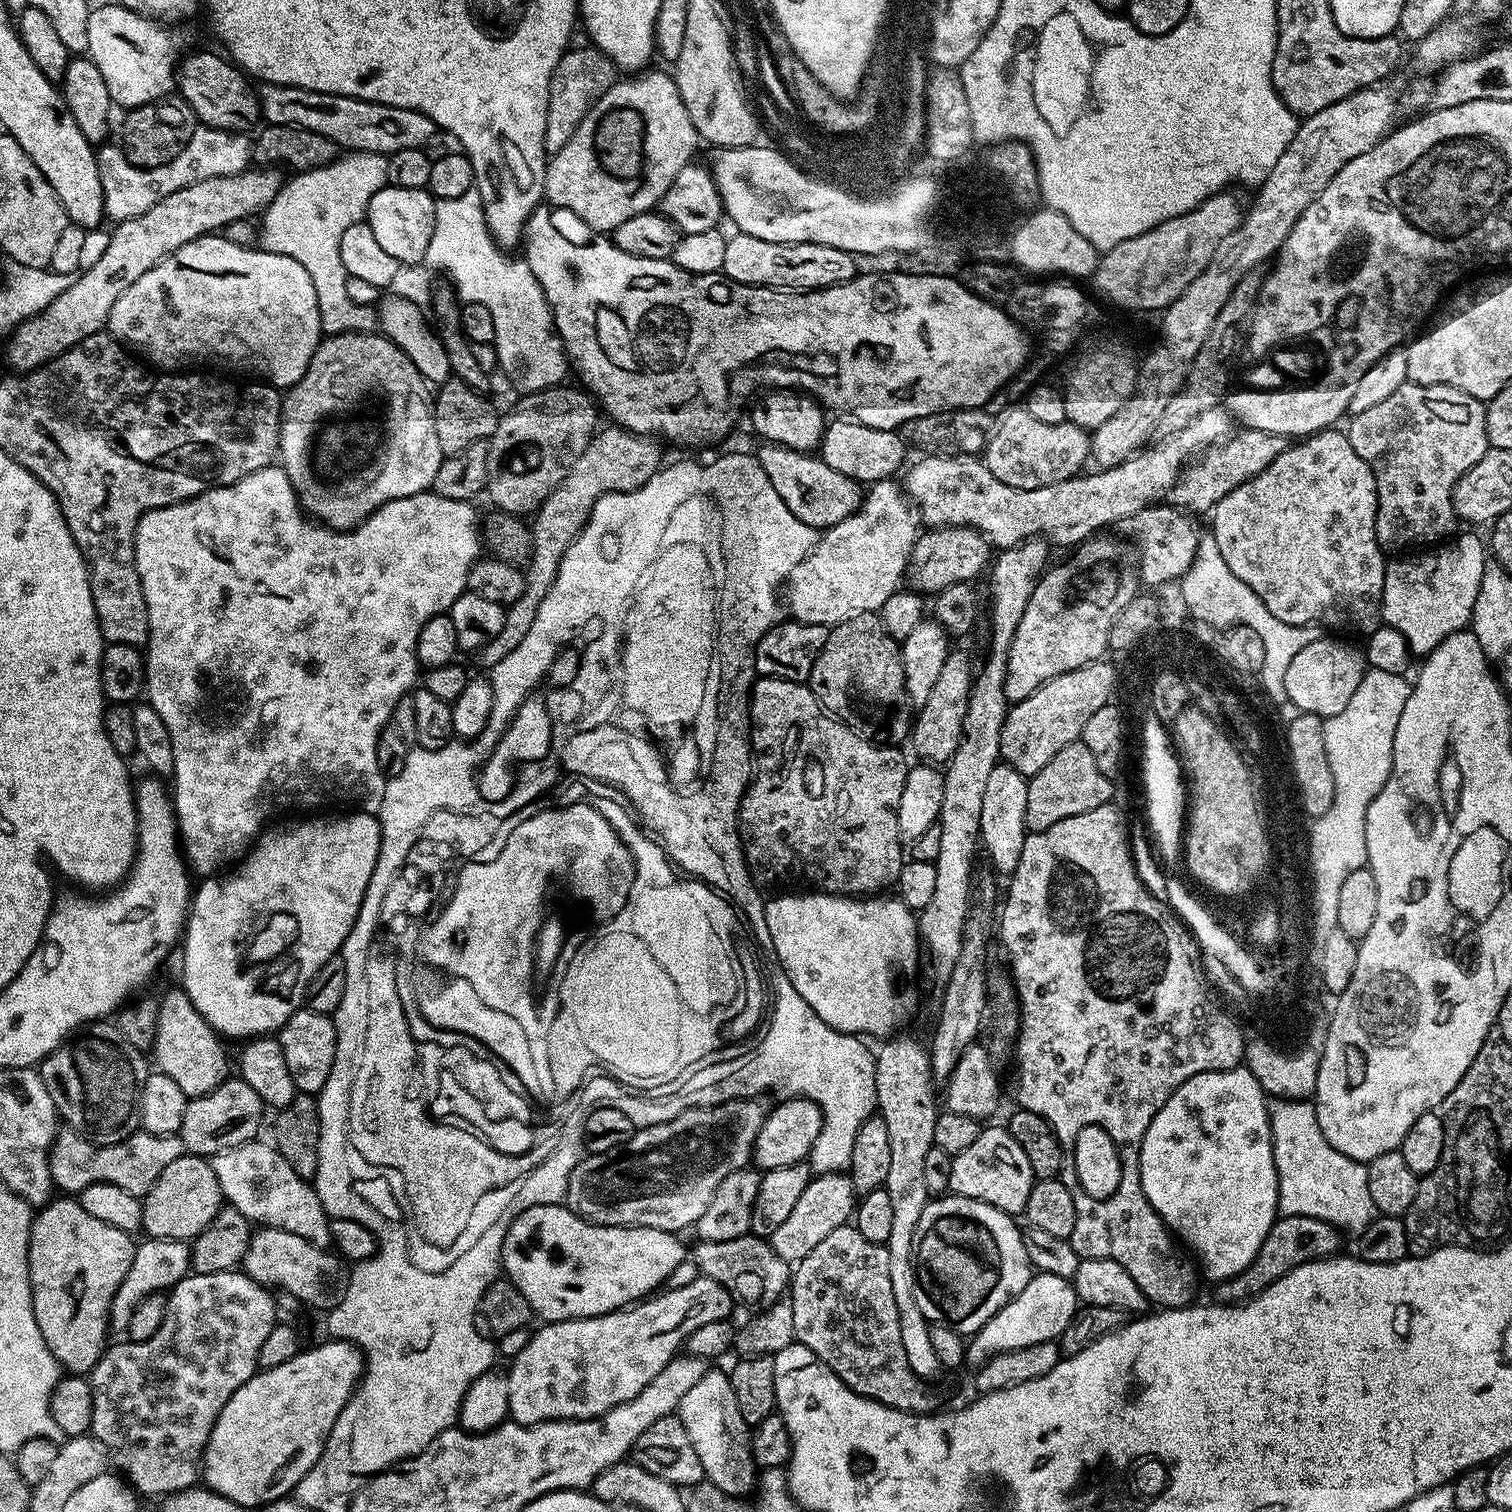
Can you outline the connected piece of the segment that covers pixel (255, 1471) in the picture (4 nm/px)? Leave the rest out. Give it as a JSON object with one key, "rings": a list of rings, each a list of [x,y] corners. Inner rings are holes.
{"rings":[[[335,1338],[325,1341],[317,1348],[305,1347],[290,1362],[282,1362],[282,1366],[257,1371],[230,1394],[230,1402],[222,1406],[222,1414],[218,1414],[214,1430],[210,1430],[202,1457],[202,1480],[212,1491],[238,1502],[246,1510],[259,1509],[295,1493],[298,1482],[310,1474],[326,1446],[330,1430],[334,1430],[334,1422],[338,1422],[338,1414],[342,1414],[365,1373],[364,1353],[356,1345]]]}

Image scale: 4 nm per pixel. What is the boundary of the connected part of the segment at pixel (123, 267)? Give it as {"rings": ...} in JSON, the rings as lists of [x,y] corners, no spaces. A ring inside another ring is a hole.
{"rings":[[[264,166],[259,170],[239,172],[237,176],[199,180],[182,190],[174,190],[174,194],[162,198],[162,202],[150,206],[146,214],[119,221],[111,229],[110,247],[98,263],[83,269],[77,275],[74,286],[58,294],[46,310],[23,320],[12,329],[6,340],[8,364],[12,367],[9,369],[22,373],[41,368],[46,361],[82,342],[82,338],[105,331],[114,302],[118,302],[118,298],[122,298],[122,294],[126,294],[126,290],[130,290],[130,286],[134,286],[146,270],[200,236],[219,233],[224,230],[220,228],[235,220],[244,220],[255,212],[256,215],[263,213],[286,183],[285,177],[276,172],[279,171],[275,167]]]}

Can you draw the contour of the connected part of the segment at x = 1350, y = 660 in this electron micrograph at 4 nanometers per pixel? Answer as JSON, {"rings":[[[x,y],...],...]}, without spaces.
{"rings":[[[1321,638],[1310,642],[1290,661],[1286,670],[1287,703],[1296,707],[1297,713],[1309,712],[1321,718],[1339,714],[1350,702],[1358,682],[1362,682],[1366,671],[1366,661],[1359,647],[1347,644],[1344,640]]]}

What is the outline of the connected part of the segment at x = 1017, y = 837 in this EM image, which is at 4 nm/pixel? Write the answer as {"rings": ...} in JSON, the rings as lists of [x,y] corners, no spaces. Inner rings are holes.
{"rings":[[[997,762],[990,770],[990,779],[986,782],[986,791],[982,793],[982,814],[980,815],[980,834],[978,837],[982,848],[988,851],[988,856],[992,859],[991,867],[995,869],[1001,877],[1011,877],[1012,872],[1018,866],[1018,858],[1022,858],[1022,846],[1024,837],[1028,832],[1026,826],[1026,790],[1028,789],[1029,777],[1023,776],[1014,766]]]}

